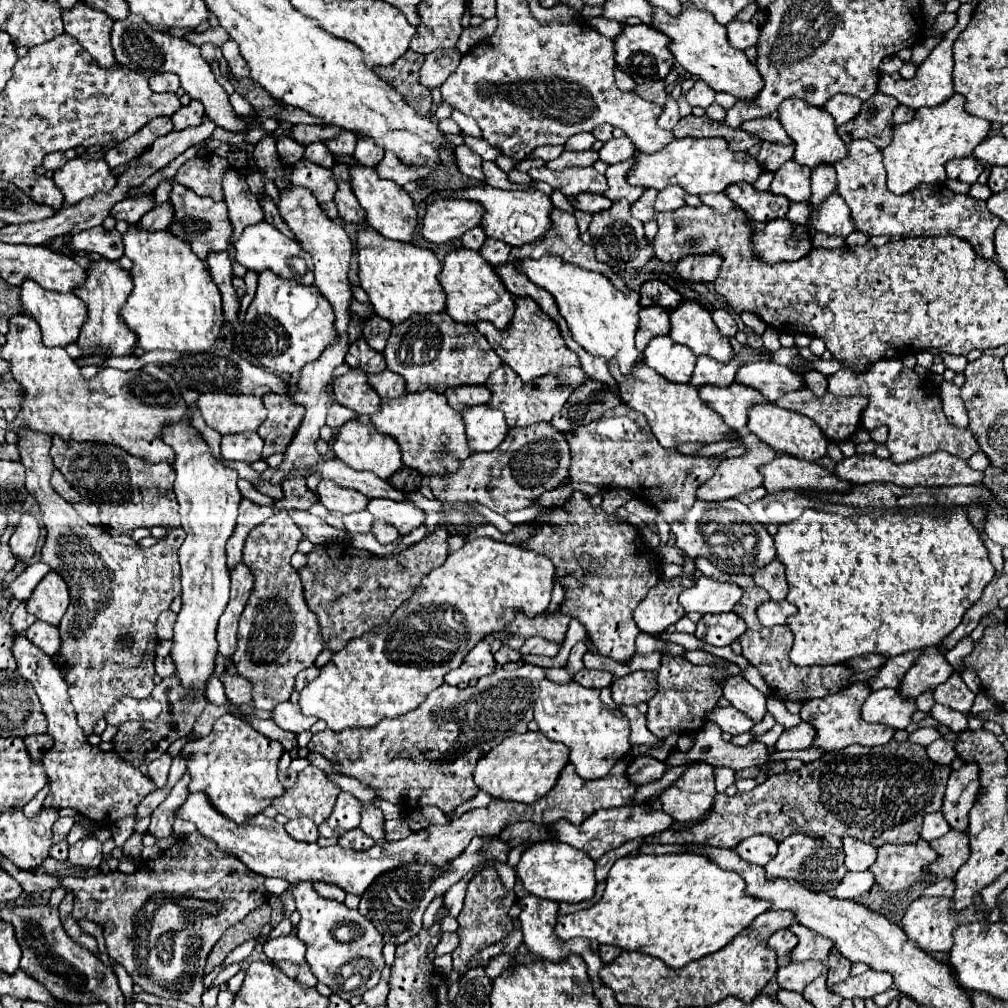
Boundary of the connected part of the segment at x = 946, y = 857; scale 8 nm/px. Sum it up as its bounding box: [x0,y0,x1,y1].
[929,831,969,879]

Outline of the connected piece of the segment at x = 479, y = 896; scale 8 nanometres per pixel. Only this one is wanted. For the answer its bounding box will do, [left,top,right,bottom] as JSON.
[451,871,515,973]

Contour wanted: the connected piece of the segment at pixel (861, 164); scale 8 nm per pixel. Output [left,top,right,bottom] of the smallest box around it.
[835,139,999,259]

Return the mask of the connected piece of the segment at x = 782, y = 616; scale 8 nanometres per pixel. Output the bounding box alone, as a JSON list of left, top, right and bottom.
[757,601,797,627]

